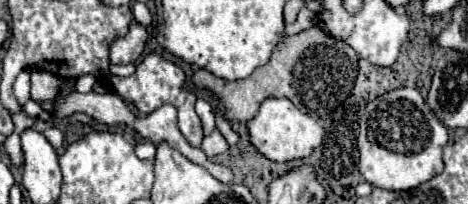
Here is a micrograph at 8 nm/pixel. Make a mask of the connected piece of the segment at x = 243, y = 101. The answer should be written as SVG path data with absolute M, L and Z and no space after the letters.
M314 26L294 36L284 36L274 48L268 64L256 68L250 78L226 82L222 78L216 78L208 70L196 70L192 82L198 88L206 88L220 96L228 120L250 122L258 114L258 108L266 98L282 96L292 100L296 108L300 108L304 114L310 114L312 118L318 118L318 110L332 108L334 112L350 96L356 76L358 76L356 52L348 44L334 40L332 36Z

